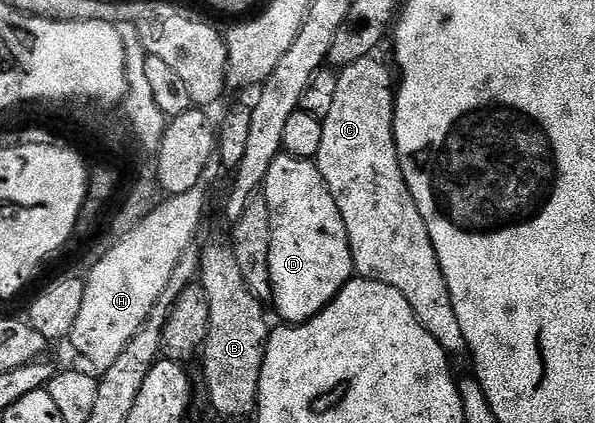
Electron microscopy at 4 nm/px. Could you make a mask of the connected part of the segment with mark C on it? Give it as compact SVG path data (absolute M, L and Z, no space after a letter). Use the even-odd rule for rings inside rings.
M366 58L354 64L346 64L336 73L337 85L333 88L333 101L329 104L329 113L323 116L322 138L315 165L345 226L344 239L353 256L354 269L362 277L380 280L382 284L388 284L396 290L408 302L413 315L420 320L422 326L440 342L441 347L452 350L456 344L462 343L459 322L453 313L449 294L445 291L445 279L437 265L433 244L423 235L407 199L405 179L401 177L401 167L397 165L397 150L393 147L395 96L391 91L391 84L389 88L380 66L375 61L376 59Z

